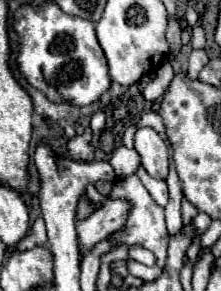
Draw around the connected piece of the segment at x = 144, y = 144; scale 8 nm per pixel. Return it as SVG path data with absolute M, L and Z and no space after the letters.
M138 129L134 137L134 149L138 151L144 169L154 179L168 177L168 153L166 143L154 129Z

